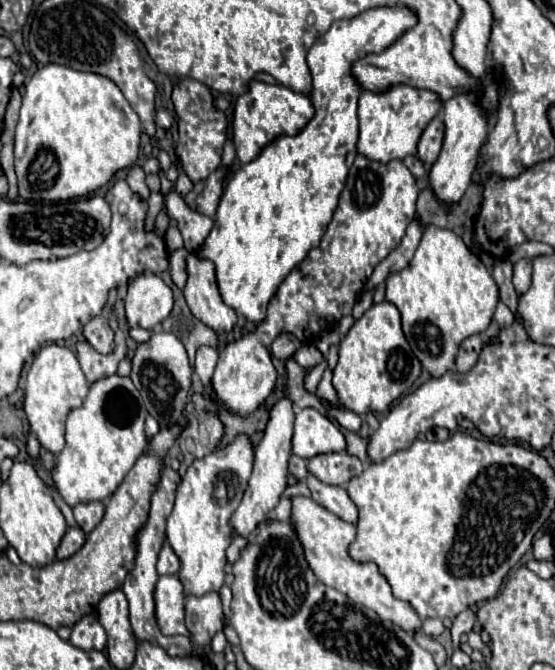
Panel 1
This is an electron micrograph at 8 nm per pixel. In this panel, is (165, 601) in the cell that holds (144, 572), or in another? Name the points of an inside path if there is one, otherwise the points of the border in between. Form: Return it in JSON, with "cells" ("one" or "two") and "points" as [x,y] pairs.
{"cells":"two","points":[[159,576],[155,588],[154,599],[156,619],[158,622],[158,627],[162,632],[162,635],[184,635],[186,637],[191,638]]}

